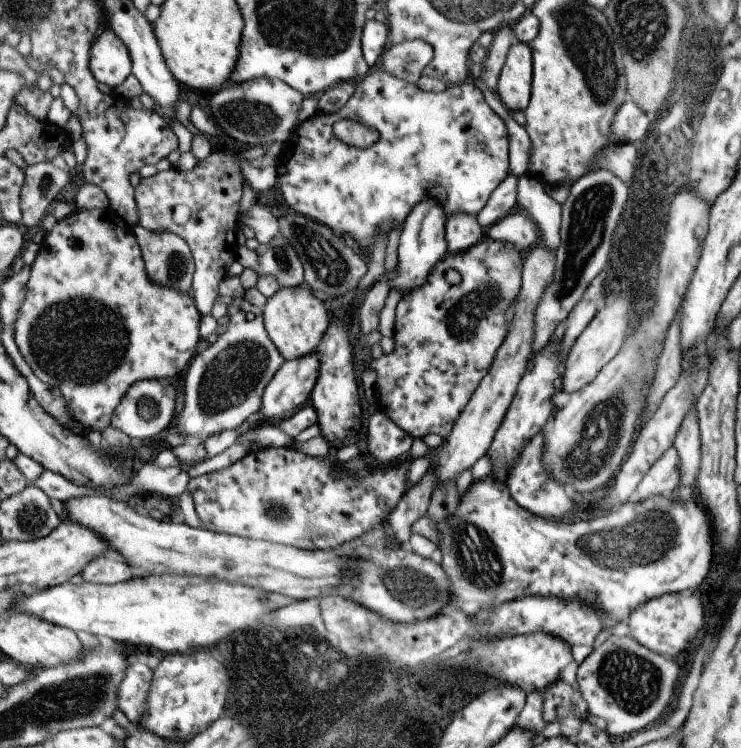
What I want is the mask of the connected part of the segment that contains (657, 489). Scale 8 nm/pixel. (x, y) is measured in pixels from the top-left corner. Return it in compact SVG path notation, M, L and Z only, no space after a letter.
M671 447L663 452L663 457L647 472L647 476L633 494L633 502L641 502L651 496L669 497L669 494L677 488L677 484L679 484L679 458L675 448Z

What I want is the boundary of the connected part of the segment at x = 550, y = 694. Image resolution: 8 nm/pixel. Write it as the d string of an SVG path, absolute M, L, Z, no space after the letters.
M560 680L550 685L544 694L544 714L545 720L549 723L561 722L565 718L575 718L585 720L590 714L589 704L581 690L575 690L569 682Z

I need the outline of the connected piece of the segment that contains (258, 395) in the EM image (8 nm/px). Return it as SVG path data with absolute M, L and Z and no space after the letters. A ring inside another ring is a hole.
M236 298L228 306L230 321L218 332L217 341L191 360L190 367L185 372L185 401L180 416L176 420L175 429L185 438L192 441L194 438L205 440L213 434L224 430L242 430L241 424L251 416L260 414L263 406L263 392L273 381L279 370L286 363L286 358L279 352L266 330L264 312L253 306L245 298Z

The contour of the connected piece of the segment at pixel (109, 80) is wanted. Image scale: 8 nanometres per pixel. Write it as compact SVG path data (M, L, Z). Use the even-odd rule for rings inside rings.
M107 29L93 44L91 71L95 79L114 90L133 75L134 58L126 42L117 32Z

